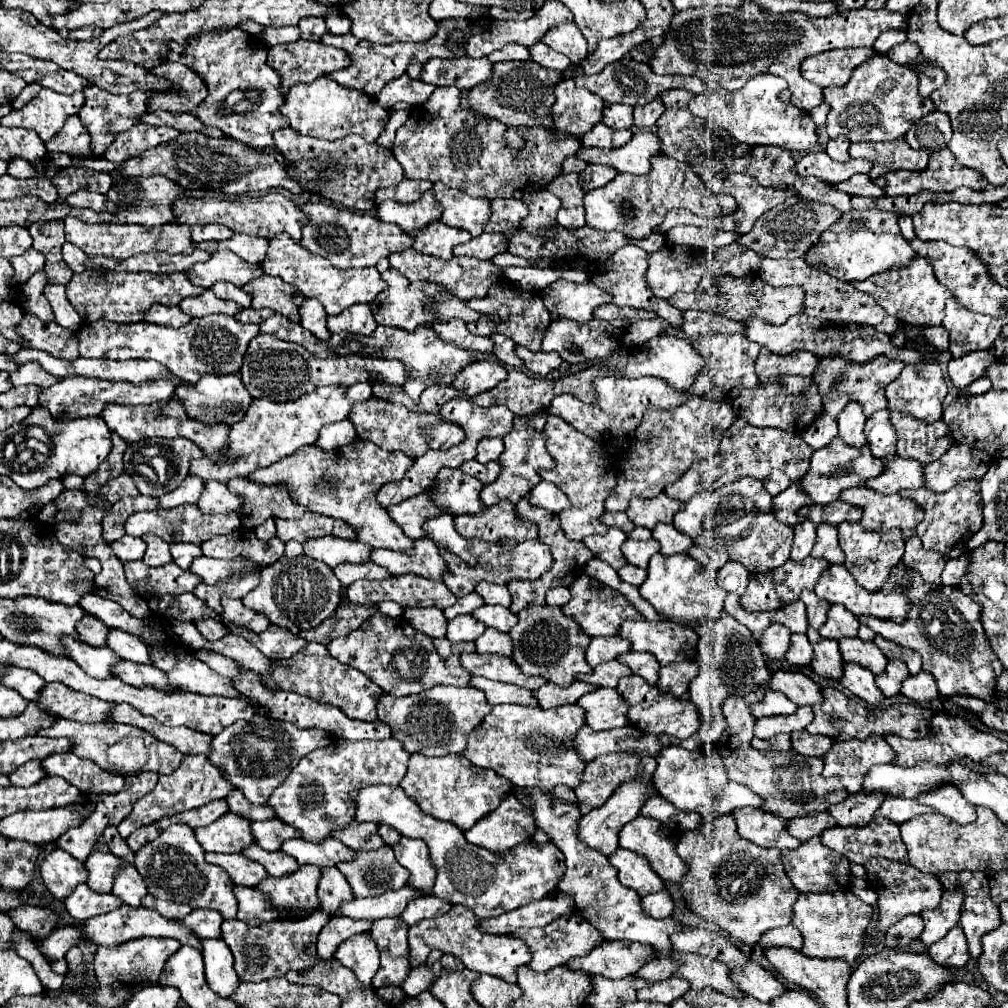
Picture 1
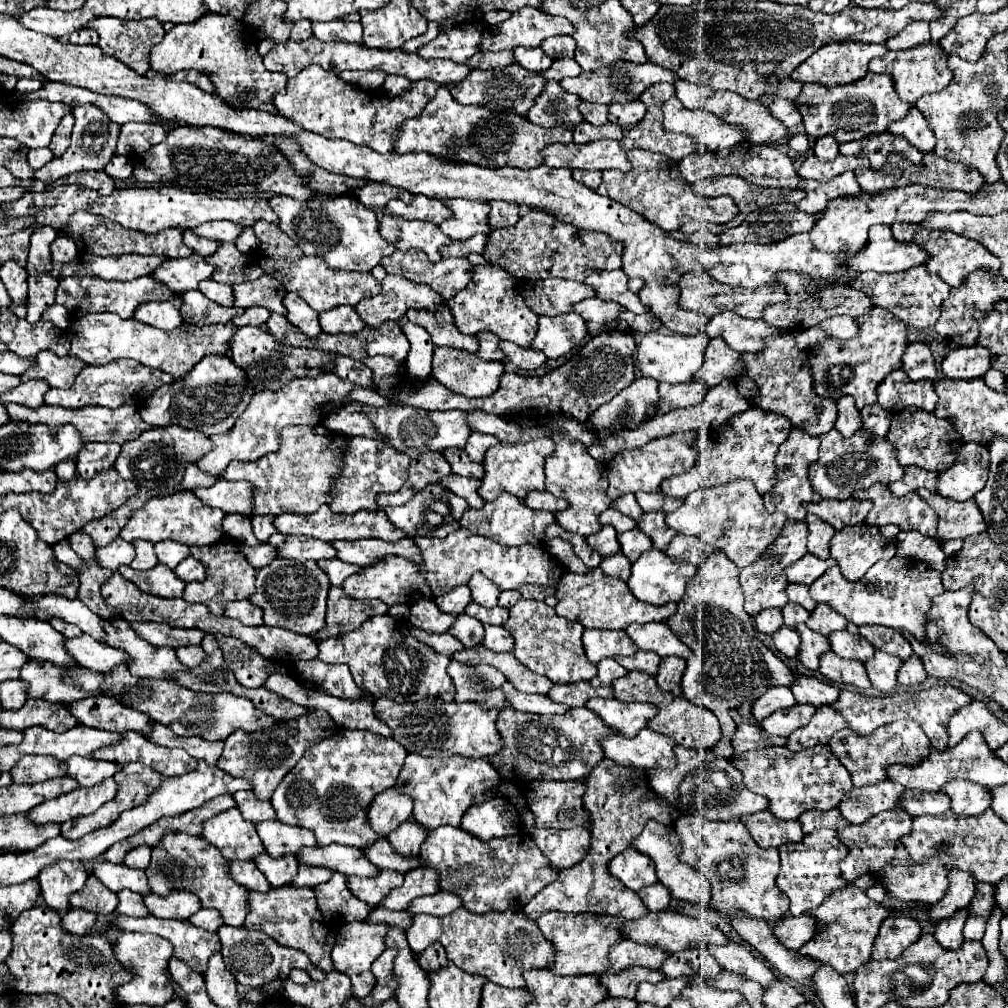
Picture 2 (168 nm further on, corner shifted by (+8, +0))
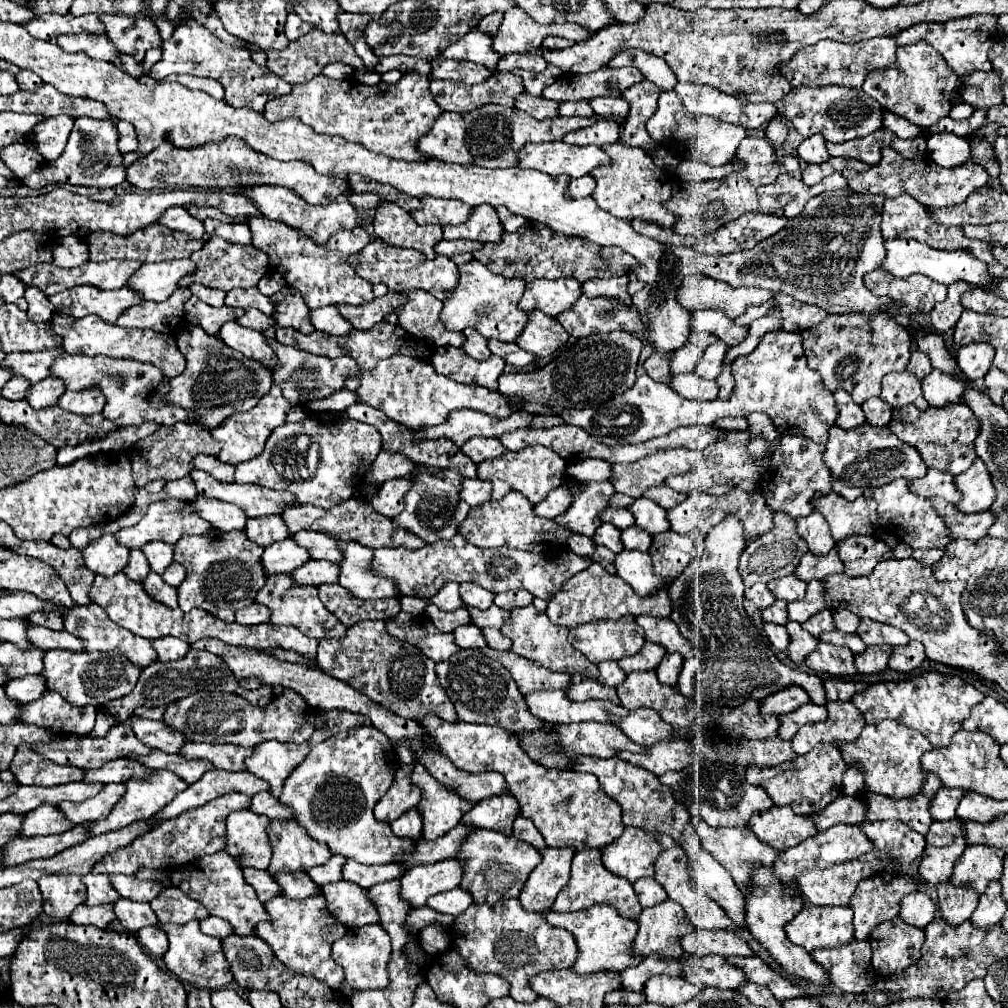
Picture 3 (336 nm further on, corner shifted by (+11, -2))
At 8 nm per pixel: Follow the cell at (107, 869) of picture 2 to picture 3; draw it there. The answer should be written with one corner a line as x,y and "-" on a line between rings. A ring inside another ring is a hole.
109,875
109,881
121,897
133,901
151,901
163,889
163,883
143,881
135,875

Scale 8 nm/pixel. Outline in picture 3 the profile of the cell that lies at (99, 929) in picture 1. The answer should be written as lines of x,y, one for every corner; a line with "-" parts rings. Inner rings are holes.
189,921
185,925
159,923
157,927
167,933
169,949
163,955
163,963
167,965
167,969
175,977
191,983
193,987
207,989
207,991
213,991
213,989
219,989
219,987
227,987
233,981
233,975
231,975
231,971
227,967
227,961
225,961
225,955
221,951
221,941
201,933
199,931
199,921

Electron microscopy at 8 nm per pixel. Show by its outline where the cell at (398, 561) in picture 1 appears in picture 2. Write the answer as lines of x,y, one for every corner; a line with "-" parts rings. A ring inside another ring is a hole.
410,537
400,541
382,541
382,539
356,539
356,541
334,541
336,557
340,561
366,567
376,563
376,559
388,557
388,555
400,555
404,559
410,559
414,563
422,563
420,549
414,545

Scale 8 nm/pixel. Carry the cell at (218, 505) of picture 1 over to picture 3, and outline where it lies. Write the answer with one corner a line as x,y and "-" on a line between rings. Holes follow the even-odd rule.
191,471
189,475
201,497
233,503
241,507
247,517
263,517
271,513
281,513
283,505
293,503
293,495
289,491
273,491
259,485
219,483
217,479
211,479
211,475
203,471

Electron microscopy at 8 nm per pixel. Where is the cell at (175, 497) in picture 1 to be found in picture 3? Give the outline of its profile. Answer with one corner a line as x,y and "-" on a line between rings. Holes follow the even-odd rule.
197,455
191,463
195,471
205,471
209,473
213,479
219,479
223,483
233,483
233,471
235,467
233,465
225,465
225,463
219,463
219,459
211,457
211,455

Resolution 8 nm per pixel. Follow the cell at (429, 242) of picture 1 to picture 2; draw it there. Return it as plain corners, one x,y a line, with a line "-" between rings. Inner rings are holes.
384,215
380,219
380,235
386,241
392,241
396,249
422,249
430,261
438,261
440,253
438,249
442,245
448,245
452,239
446,237
438,225
428,221
406,221
402,217

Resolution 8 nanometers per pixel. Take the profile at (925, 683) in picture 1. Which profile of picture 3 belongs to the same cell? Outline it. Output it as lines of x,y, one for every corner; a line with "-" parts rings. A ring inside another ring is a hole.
909,641
907,647
897,647
893,649
891,655
891,671
895,673
903,673
903,675
911,675
917,669
923,667
923,663
927,661
925,649
919,641

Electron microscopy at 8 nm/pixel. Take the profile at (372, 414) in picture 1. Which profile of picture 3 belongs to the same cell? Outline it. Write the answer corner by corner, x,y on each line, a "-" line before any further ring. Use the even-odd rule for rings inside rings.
459,409
459,411
453,411
445,423
435,425
435,427
421,427
413,431
413,435
419,441
445,437
453,441
457,447
461,447
471,437
499,437
507,431
527,427
531,425
531,421
533,421
533,415
527,411
515,411
507,419
495,419
487,413

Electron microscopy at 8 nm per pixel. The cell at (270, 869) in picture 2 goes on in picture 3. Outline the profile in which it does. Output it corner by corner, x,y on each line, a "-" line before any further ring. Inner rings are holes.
277,873
273,875
273,879
279,883
283,895
289,899
305,899
319,889
305,873

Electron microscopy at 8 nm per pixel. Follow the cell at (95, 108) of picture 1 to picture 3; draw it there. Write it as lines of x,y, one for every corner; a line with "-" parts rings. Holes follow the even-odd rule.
91,117
75,119
75,127
69,135
67,147
57,161
43,163
39,171
27,175
23,183
31,189
39,189
51,183
69,183
69,185
85,185
85,187
115,187
125,181
125,167
121,153
117,149
117,127
113,121
99,121

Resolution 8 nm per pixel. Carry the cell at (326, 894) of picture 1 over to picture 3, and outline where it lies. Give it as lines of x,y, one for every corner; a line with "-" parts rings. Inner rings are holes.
341,879
337,883
325,885
323,895
327,899
327,911
345,927
365,927
379,921
375,907
367,903
365,889
351,881

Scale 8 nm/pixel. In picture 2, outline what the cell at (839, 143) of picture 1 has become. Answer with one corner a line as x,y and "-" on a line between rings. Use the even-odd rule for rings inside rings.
826,135
826,137
816,139
812,151
820,161
834,161
838,157
838,143
834,141
834,137

